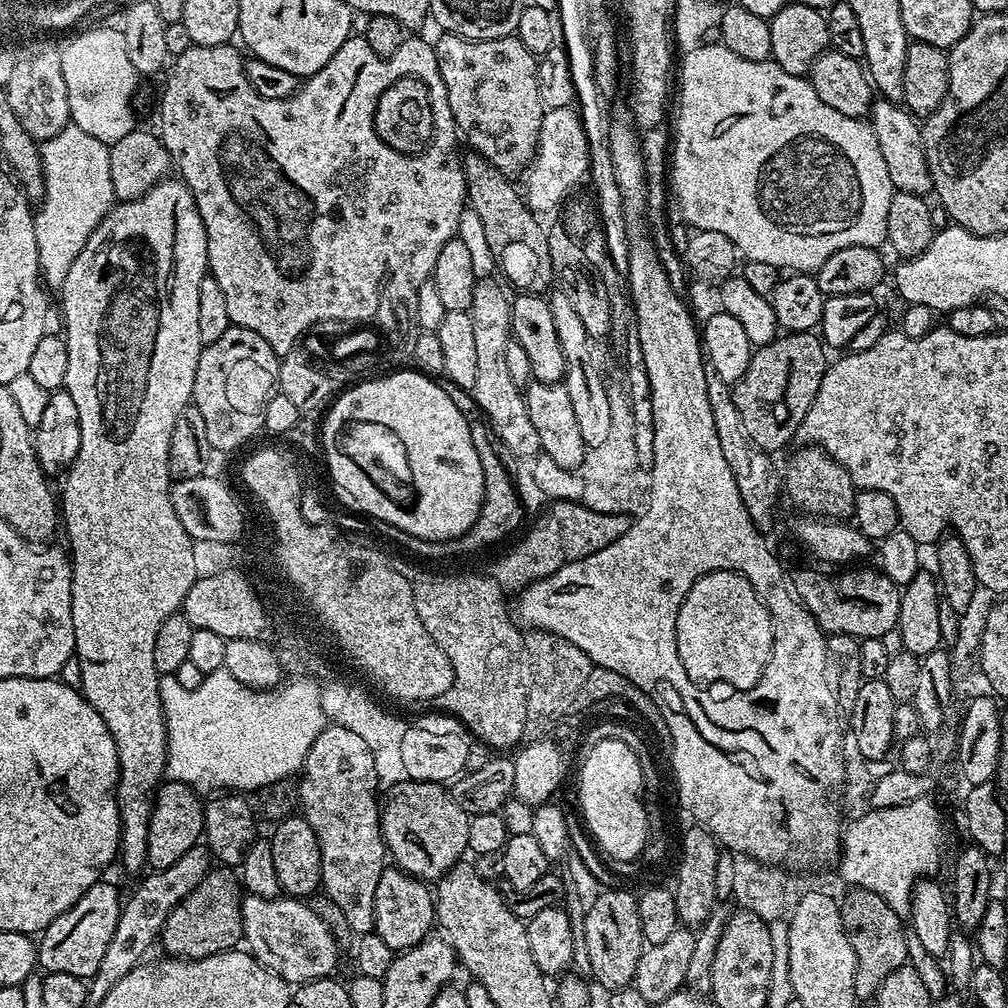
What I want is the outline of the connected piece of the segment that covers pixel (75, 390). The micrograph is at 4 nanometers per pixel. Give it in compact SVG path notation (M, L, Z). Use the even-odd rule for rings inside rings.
M165 178L146 194L136 200L125 200L113 206L101 224L90 234L89 240L70 266L69 274L63 288L59 289L60 304L64 307L64 329L62 335L66 342L66 378L63 391L74 398L78 406L78 426L80 427L80 445L74 462L66 470L64 480L64 496L62 492L62 528L68 531L68 548L72 566L72 605L70 618L74 618L74 642L76 651L74 658L80 664L79 691L102 714L102 722L106 722L106 730L116 743L116 753L120 763L120 781L116 784L116 805L120 811L120 850L119 863L124 863L130 871L136 872L145 867L148 859L148 831L152 817L153 793L165 779L164 762L168 758L168 731L162 710L160 697L160 678L162 673L154 666L154 642L158 639L158 630L166 622L166 618L177 615L181 611L190 586L194 586L198 569L196 569L196 552L194 541L186 534L182 522L178 522L178 514L174 514L172 505L172 485L174 483L168 472L170 458L170 434L174 434L174 422L178 422L178 414L187 406L194 390L194 374L198 370L201 343L198 338L198 290L202 287L202 278L209 275L208 271L208 235L202 222L202 214L198 214L198 206L179 178Z

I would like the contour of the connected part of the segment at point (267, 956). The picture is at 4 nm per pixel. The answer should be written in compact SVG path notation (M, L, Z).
M248 894L241 899L240 905L247 947L259 964L265 964L271 972L282 977L289 986L308 984L312 980L327 980L335 973L332 971L335 970L336 963L340 960L341 949L330 934L326 922L322 922L322 918L318 918L318 914L314 914L314 910L303 899L277 898L271 900Z

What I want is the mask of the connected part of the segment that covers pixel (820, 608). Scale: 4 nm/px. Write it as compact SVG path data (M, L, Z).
M860 566L833 571L836 572L833 576L828 570L815 572L812 568L800 568L793 576L791 573L791 591L812 615L821 632L833 637L882 637L887 631L895 629L899 622L901 585L894 583L885 572L875 567L856 567Z

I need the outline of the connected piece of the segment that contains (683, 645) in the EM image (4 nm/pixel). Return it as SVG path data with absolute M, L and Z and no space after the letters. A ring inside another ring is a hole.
M718 570L698 578L686 594L682 606L676 610L676 649L684 672L697 685L729 684L729 689L745 692L762 678L766 662L774 646L774 630L768 608L760 601L754 586L738 572Z

